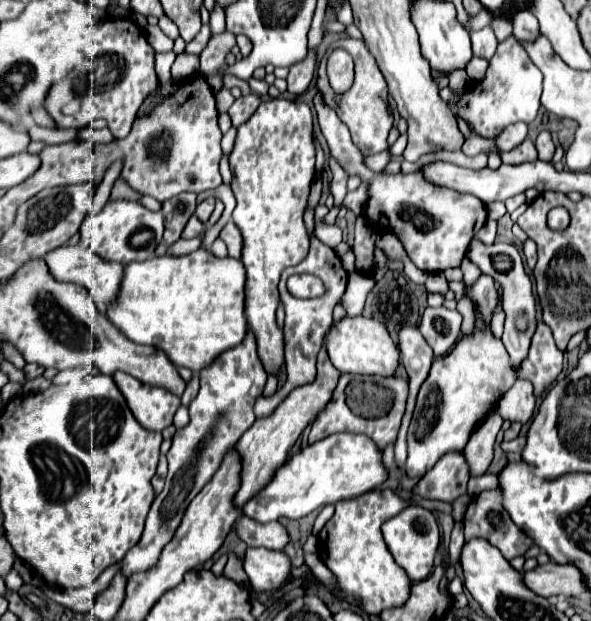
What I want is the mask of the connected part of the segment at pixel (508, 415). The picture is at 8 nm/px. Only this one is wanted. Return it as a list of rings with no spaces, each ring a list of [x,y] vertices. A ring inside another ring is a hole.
[[[517,380],[505,394],[503,400],[497,404],[497,412],[505,420],[519,420],[525,424],[535,410],[535,396],[533,396],[533,384],[529,380]]]

